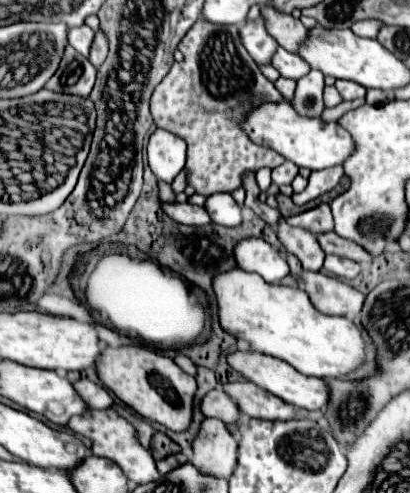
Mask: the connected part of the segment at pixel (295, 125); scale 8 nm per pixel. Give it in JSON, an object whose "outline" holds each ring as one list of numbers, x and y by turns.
{"outline":[[266,102,264,106,258,104,258,108,250,108,246,120,242,120,242,132,246,132,254,144,272,148,278,154,282,154,286,160,294,162,296,166,304,166,310,170,324,170,342,164,354,150,350,134,344,128,340,128,336,122,298,116,292,104,288,102,280,102,280,104]]}

